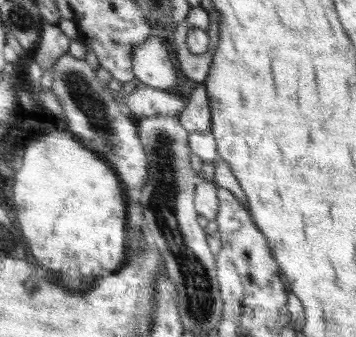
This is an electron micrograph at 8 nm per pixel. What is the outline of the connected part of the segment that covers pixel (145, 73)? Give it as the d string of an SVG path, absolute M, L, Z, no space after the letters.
M153 35L133 49L132 70L141 84L167 91L177 83L176 65L171 62L165 41Z

